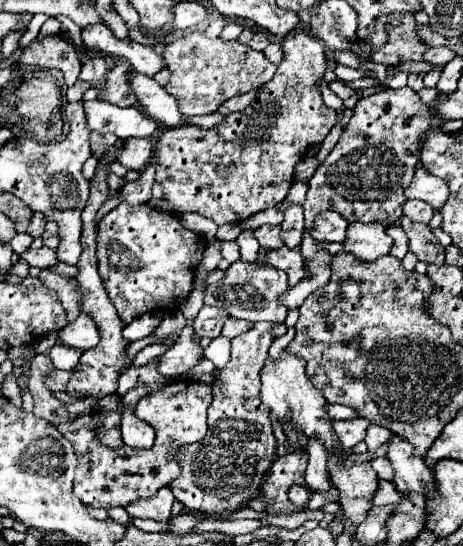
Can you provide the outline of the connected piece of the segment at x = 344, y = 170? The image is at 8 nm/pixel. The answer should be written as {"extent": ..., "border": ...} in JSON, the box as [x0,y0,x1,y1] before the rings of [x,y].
{"extent":[282,87,434,311],"border":[[[410,87],[384,89],[372,97],[362,97],[356,103],[354,115],[350,117],[340,141],[308,181],[308,195],[304,201],[306,229],[300,249],[302,257],[314,265],[314,277],[304,277],[296,287],[282,293],[282,305],[286,305],[288,311],[300,309],[302,301],[310,293],[330,283],[330,265],[326,265],[326,253],[318,249],[320,241],[314,241],[312,237],[314,217],[324,209],[330,209],[338,211],[342,217],[346,217],[346,221],[386,221],[388,225],[394,225],[402,217],[402,205],[406,203],[404,189],[412,181],[422,137],[426,137],[432,119],[434,113],[430,107],[424,105],[418,93],[414,93]]]}

